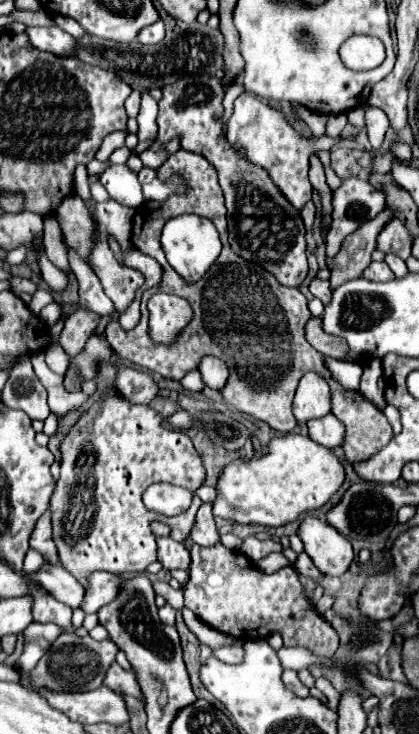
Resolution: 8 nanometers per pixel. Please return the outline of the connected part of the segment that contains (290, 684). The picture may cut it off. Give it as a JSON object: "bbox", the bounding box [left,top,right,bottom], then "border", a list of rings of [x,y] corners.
{"bbox":[282,669,310,697],"border":[[[286,669],[286,671],[282,673],[282,683],[284,683],[292,693],[296,693],[298,697],[308,697],[308,695],[310,695],[310,693],[308,693],[308,687],[304,687],[304,685],[300,683],[298,673],[292,671],[292,669]]]}

